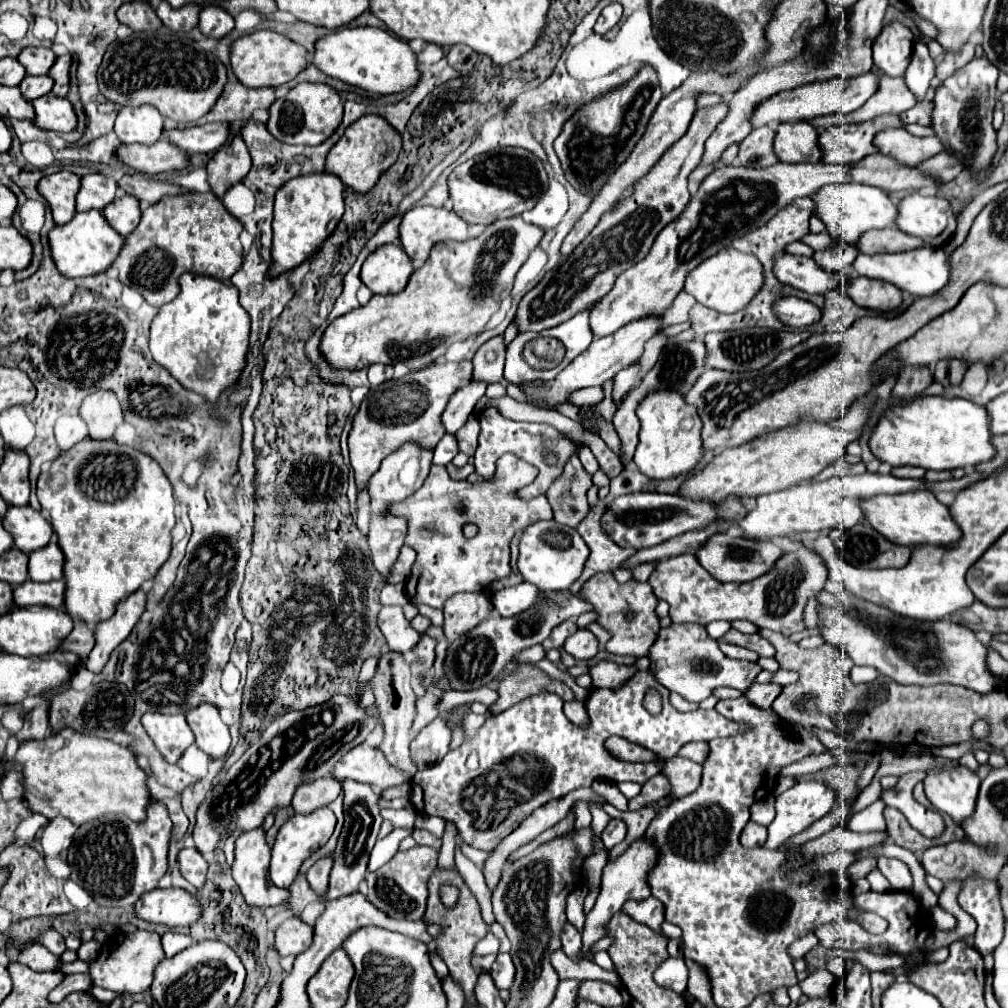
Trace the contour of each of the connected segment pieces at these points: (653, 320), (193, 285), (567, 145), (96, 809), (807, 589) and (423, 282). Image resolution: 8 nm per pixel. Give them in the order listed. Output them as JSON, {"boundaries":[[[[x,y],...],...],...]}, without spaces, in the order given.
{"boundaries":[[[[643,316],[641,320],[633,320],[629,324],[625,324],[621,330],[617,330],[615,334],[611,336],[605,336],[605,338],[595,338],[591,342],[591,346],[579,354],[563,372],[557,374],[555,380],[547,382],[545,388],[537,388],[537,390],[529,390],[527,394],[533,396],[533,398],[545,398],[549,402],[549,408],[557,402],[565,402],[567,394],[571,390],[577,390],[577,388],[585,388],[585,386],[599,386],[603,384],[605,380],[613,378],[619,370],[627,368],[629,364],[633,364],[635,360],[639,360],[639,356],[643,354],[643,346],[649,338],[653,338],[655,334],[659,334],[663,330],[663,316]]],[[[183,274],[181,294],[173,302],[161,306],[151,322],[149,350],[153,360],[167,368],[185,390],[197,392],[211,404],[217,404],[221,394],[235,386],[245,370],[249,332],[251,318],[245,308],[241,308],[235,286],[227,286],[209,276]]],[[[645,64],[631,80],[607,90],[595,100],[583,104],[561,128],[555,140],[555,152],[563,164],[567,180],[583,194],[595,194],[615,168],[627,160],[629,152],[643,136],[645,126],[661,102],[657,70]]],[[[71,728],[47,736],[41,742],[29,740],[21,744],[15,762],[23,764],[23,798],[31,812],[39,812],[49,820],[63,816],[75,826],[81,826],[105,814],[125,814],[129,820],[139,822],[145,820],[147,808],[153,802],[147,788],[147,772],[129,748],[111,740],[77,734]]],[[[799,544],[795,552],[785,552],[777,558],[777,564],[773,564],[769,574],[751,582],[719,582],[697,562],[695,554],[685,552],[659,560],[649,576],[649,584],[659,600],[669,602],[669,616],[673,622],[695,622],[707,626],[707,622],[713,620],[749,620],[757,628],[769,628],[791,636],[805,630],[803,610],[807,600],[823,590],[827,578],[829,570],[825,568],[825,562],[821,562],[821,556],[817,556],[813,548]]],[[[519,216],[497,220],[487,226],[487,230],[465,242],[441,242],[431,250],[429,260],[413,272],[409,284],[399,294],[373,296],[367,306],[355,308],[345,316],[335,318],[323,332],[319,350],[333,370],[363,370],[371,364],[397,364],[407,362],[411,368],[425,366],[435,358],[443,356],[451,342],[467,340],[469,336],[481,334],[499,310],[501,300],[513,290],[515,274],[527,262],[529,254],[539,246],[543,230],[535,224],[523,222]]]]}

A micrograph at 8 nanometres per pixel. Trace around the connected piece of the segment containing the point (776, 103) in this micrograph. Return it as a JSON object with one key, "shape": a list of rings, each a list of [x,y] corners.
{"shape":[[[867,72],[865,76],[857,76],[857,78],[849,78],[849,80],[841,80],[841,78],[833,78],[833,80],[823,80],[823,82],[813,82],[813,84],[803,84],[791,90],[783,90],[777,92],[775,96],[769,96],[767,100],[763,100],[761,104],[757,104],[757,108],[753,110],[753,118],[751,124],[753,128],[759,126],[767,126],[767,124],[781,124],[781,122],[797,122],[797,120],[813,120],[819,116],[827,116],[827,114],[851,114],[857,108],[861,108],[877,90],[877,76]]]}

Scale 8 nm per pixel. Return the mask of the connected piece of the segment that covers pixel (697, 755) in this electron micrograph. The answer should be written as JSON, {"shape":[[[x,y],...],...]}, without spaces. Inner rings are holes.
{"shape":[[[689,742],[689,744],[685,744],[677,754],[679,754],[679,756],[685,756],[685,758],[691,758],[691,760],[695,760],[695,762],[701,764],[701,762],[705,760],[707,752],[709,752],[707,742]]]}

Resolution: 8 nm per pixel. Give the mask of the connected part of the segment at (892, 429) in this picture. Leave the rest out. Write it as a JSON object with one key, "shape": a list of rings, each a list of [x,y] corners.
{"shape":[[[921,396],[909,406],[895,406],[875,426],[871,452],[891,466],[921,466],[927,470],[971,470],[995,456],[991,416],[985,406],[965,398]]]}

